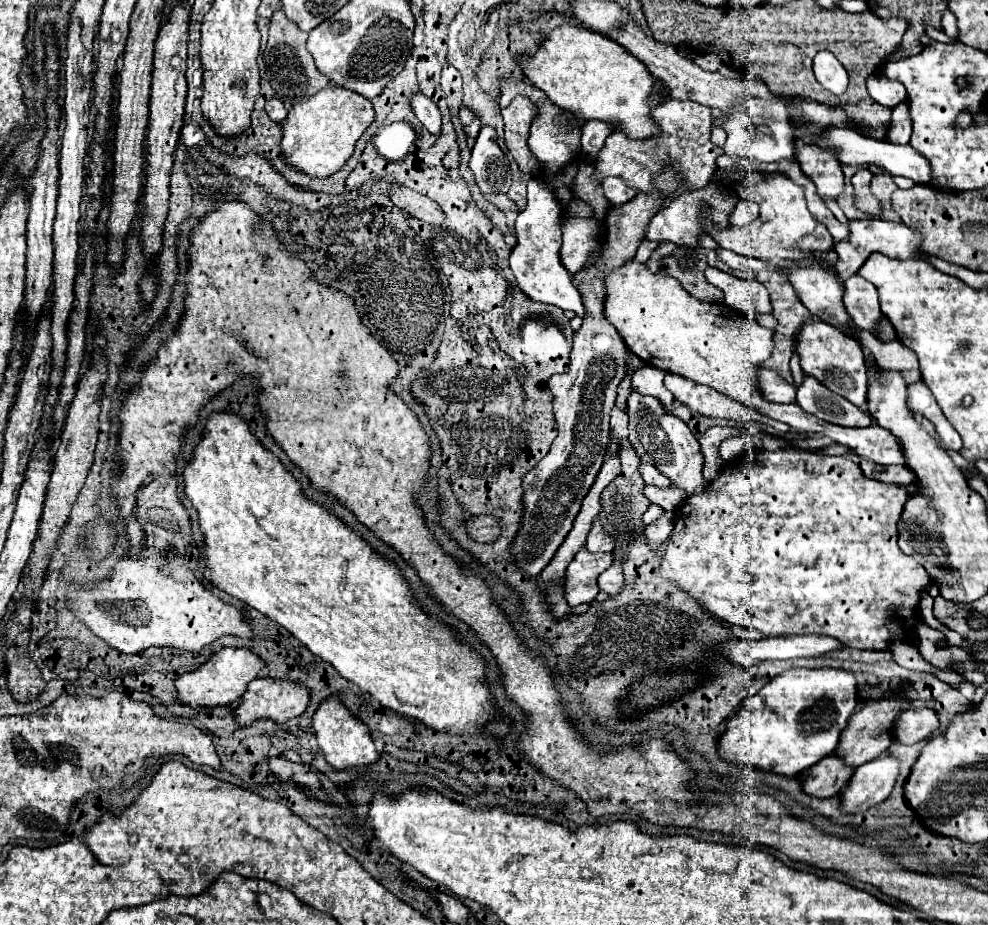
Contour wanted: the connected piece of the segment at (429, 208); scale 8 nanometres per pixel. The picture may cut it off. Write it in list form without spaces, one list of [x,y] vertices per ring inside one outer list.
[[[400,186],[400,188],[394,188],[392,192],[392,200],[398,208],[406,210],[410,216],[430,224],[430,226],[442,226],[444,220],[446,220],[446,214],[444,210],[428,196],[424,194],[418,194],[406,186]]]

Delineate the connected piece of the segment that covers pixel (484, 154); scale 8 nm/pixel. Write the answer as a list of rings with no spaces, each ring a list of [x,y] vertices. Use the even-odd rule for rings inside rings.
[[[482,126],[472,146],[470,170],[476,176],[476,184],[484,194],[508,194],[512,182],[510,160],[496,142],[496,130]]]

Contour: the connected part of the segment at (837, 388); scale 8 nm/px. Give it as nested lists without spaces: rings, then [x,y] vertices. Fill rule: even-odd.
[[[808,320],[798,332],[798,354],[800,366],[806,374],[818,378],[826,388],[844,396],[858,408],[866,404],[866,390],[868,390],[868,370],[864,364],[864,348],[862,344],[842,330],[822,322],[822,320]]]

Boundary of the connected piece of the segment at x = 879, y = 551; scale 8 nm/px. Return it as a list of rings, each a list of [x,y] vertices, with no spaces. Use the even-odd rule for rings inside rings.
[[[778,448],[778,450],[762,450],[754,456],[754,460],[750,464],[734,464],[734,462],[726,462],[722,472],[718,474],[718,478],[714,482],[708,484],[706,492],[700,492],[700,494],[694,494],[690,498],[684,500],[684,504],[680,504],[676,510],[674,510],[674,530],[670,534],[670,542],[668,542],[668,548],[666,548],[666,554],[662,556],[662,562],[660,562],[660,574],[662,578],[670,580],[672,584],[676,584],[682,592],[686,592],[688,596],[692,596],[696,602],[700,602],[704,608],[708,608],[708,612],[712,612],[716,618],[720,620],[726,620],[728,624],[732,626],[746,626],[746,628],[754,628],[758,632],[762,632],[764,636],[786,636],[786,634],[824,634],[824,636],[832,636],[832,638],[838,638],[842,640],[846,646],[852,646],[852,648],[862,648],[862,650],[890,650],[892,646],[892,638],[898,636],[900,640],[910,640],[914,638],[914,626],[920,622],[920,600],[922,600],[922,594],[926,594],[930,590],[930,586],[934,584],[934,578],[928,574],[928,570],[914,562],[912,556],[906,556],[900,546],[898,546],[898,520],[904,512],[904,506],[906,502],[912,498],[912,494],[908,492],[906,486],[902,484],[886,484],[886,482],[878,482],[874,478],[868,478],[862,474],[860,466],[856,462],[852,462],[850,458],[838,458],[838,456],[828,456],[828,454],[816,454],[816,452],[802,452],[802,450],[796,450],[796,448]]]

